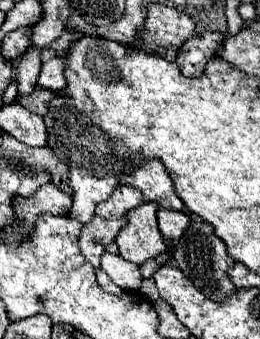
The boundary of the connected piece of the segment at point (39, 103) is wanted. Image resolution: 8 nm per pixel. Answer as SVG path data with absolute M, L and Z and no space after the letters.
M36 84L34 92L32 94L26 94L26 96L18 96L16 102L24 108L28 108L32 114L38 114L38 116L44 116L48 112L48 104L50 100L56 96L58 92L52 92L52 90L46 90L46 88L40 88Z

